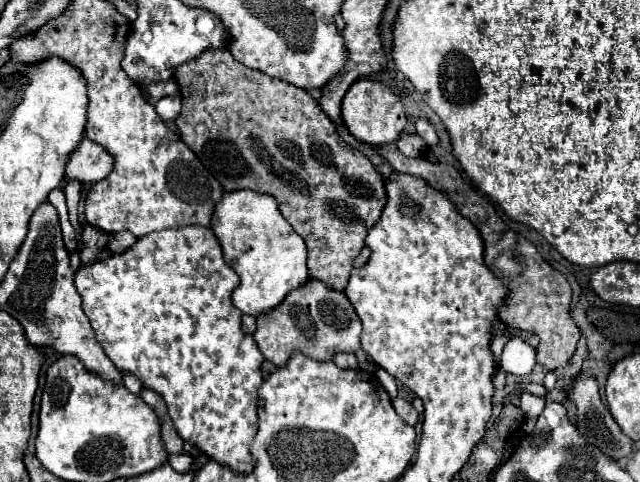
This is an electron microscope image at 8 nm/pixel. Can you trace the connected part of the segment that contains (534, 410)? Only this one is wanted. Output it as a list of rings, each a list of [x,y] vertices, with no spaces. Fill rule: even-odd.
[[[529,392],[521,394],[521,409],[523,409],[523,413],[527,415],[527,418],[539,417],[543,407],[545,407],[545,399],[535,397],[535,395],[531,395]]]

